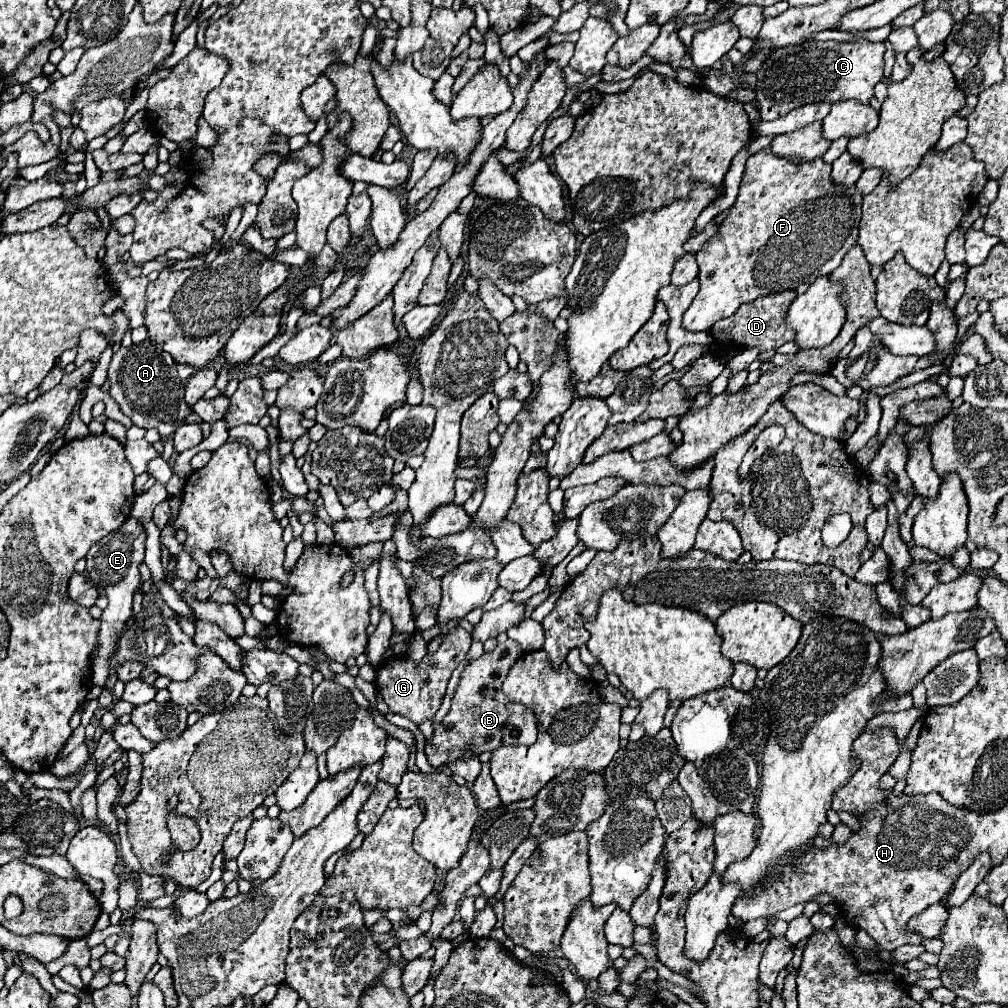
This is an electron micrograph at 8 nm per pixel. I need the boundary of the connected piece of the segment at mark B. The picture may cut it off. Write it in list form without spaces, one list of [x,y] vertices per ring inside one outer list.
[[[507,639],[499,643],[491,653],[483,653],[479,659],[471,661],[459,679],[455,689],[451,709],[443,717],[443,721],[435,727],[433,737],[425,743],[425,755],[433,769],[445,767],[451,761],[463,759],[465,751],[471,751],[471,757],[481,755],[483,751],[495,751],[501,745],[533,745],[537,739],[537,719],[535,713],[515,701],[509,701],[503,691],[505,671],[513,667],[513,663],[521,655],[521,647],[517,641]]]

